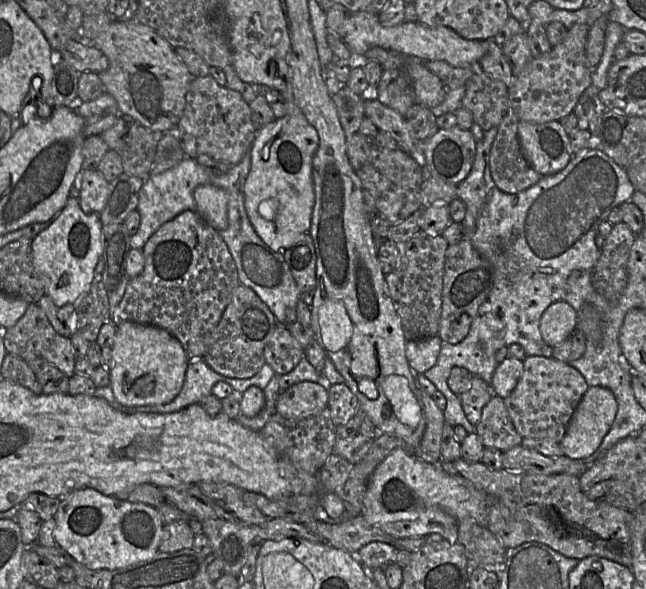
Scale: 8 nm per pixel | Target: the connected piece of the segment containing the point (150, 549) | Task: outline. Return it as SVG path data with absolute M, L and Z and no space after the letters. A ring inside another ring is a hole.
M89 487L62 497L54 519L56 544L74 560L94 570L116 570L146 561L159 551L163 539L164 523L156 507L105 495Z

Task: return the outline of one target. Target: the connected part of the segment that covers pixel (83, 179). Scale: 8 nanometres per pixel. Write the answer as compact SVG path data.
M82 170L78 182L78 202L87 214L100 214L107 205L109 183L98 170Z

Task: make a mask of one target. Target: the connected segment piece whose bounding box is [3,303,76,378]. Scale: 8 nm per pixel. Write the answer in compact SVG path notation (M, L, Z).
M30 303L25 314L11 328L3 329L4 346L7 353L23 360L41 357L57 367L69 378L75 371L76 353L70 338L58 334L38 303Z

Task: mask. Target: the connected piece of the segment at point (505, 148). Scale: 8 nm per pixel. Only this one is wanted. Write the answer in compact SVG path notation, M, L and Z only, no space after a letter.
M509 108L497 127L497 134L489 153L492 179L503 192L514 194L536 184L542 175L527 162L518 140L519 119Z

